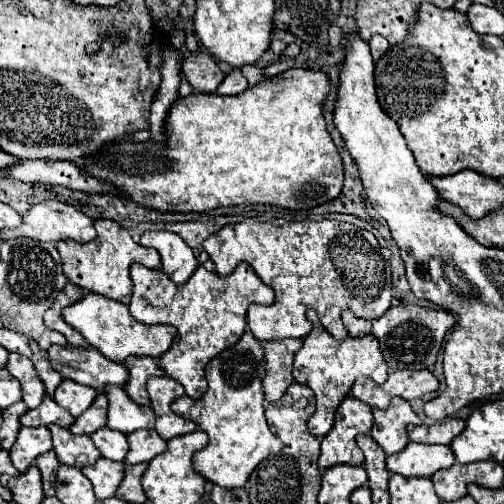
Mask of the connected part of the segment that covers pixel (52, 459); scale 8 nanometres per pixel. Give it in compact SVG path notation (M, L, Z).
M49 450L47 454L41 454L41 458L37 458L35 464L41 470L45 494L55 494L55 476L57 476L57 470L61 466L59 460L57 460L57 456L55 456L55 452Z

